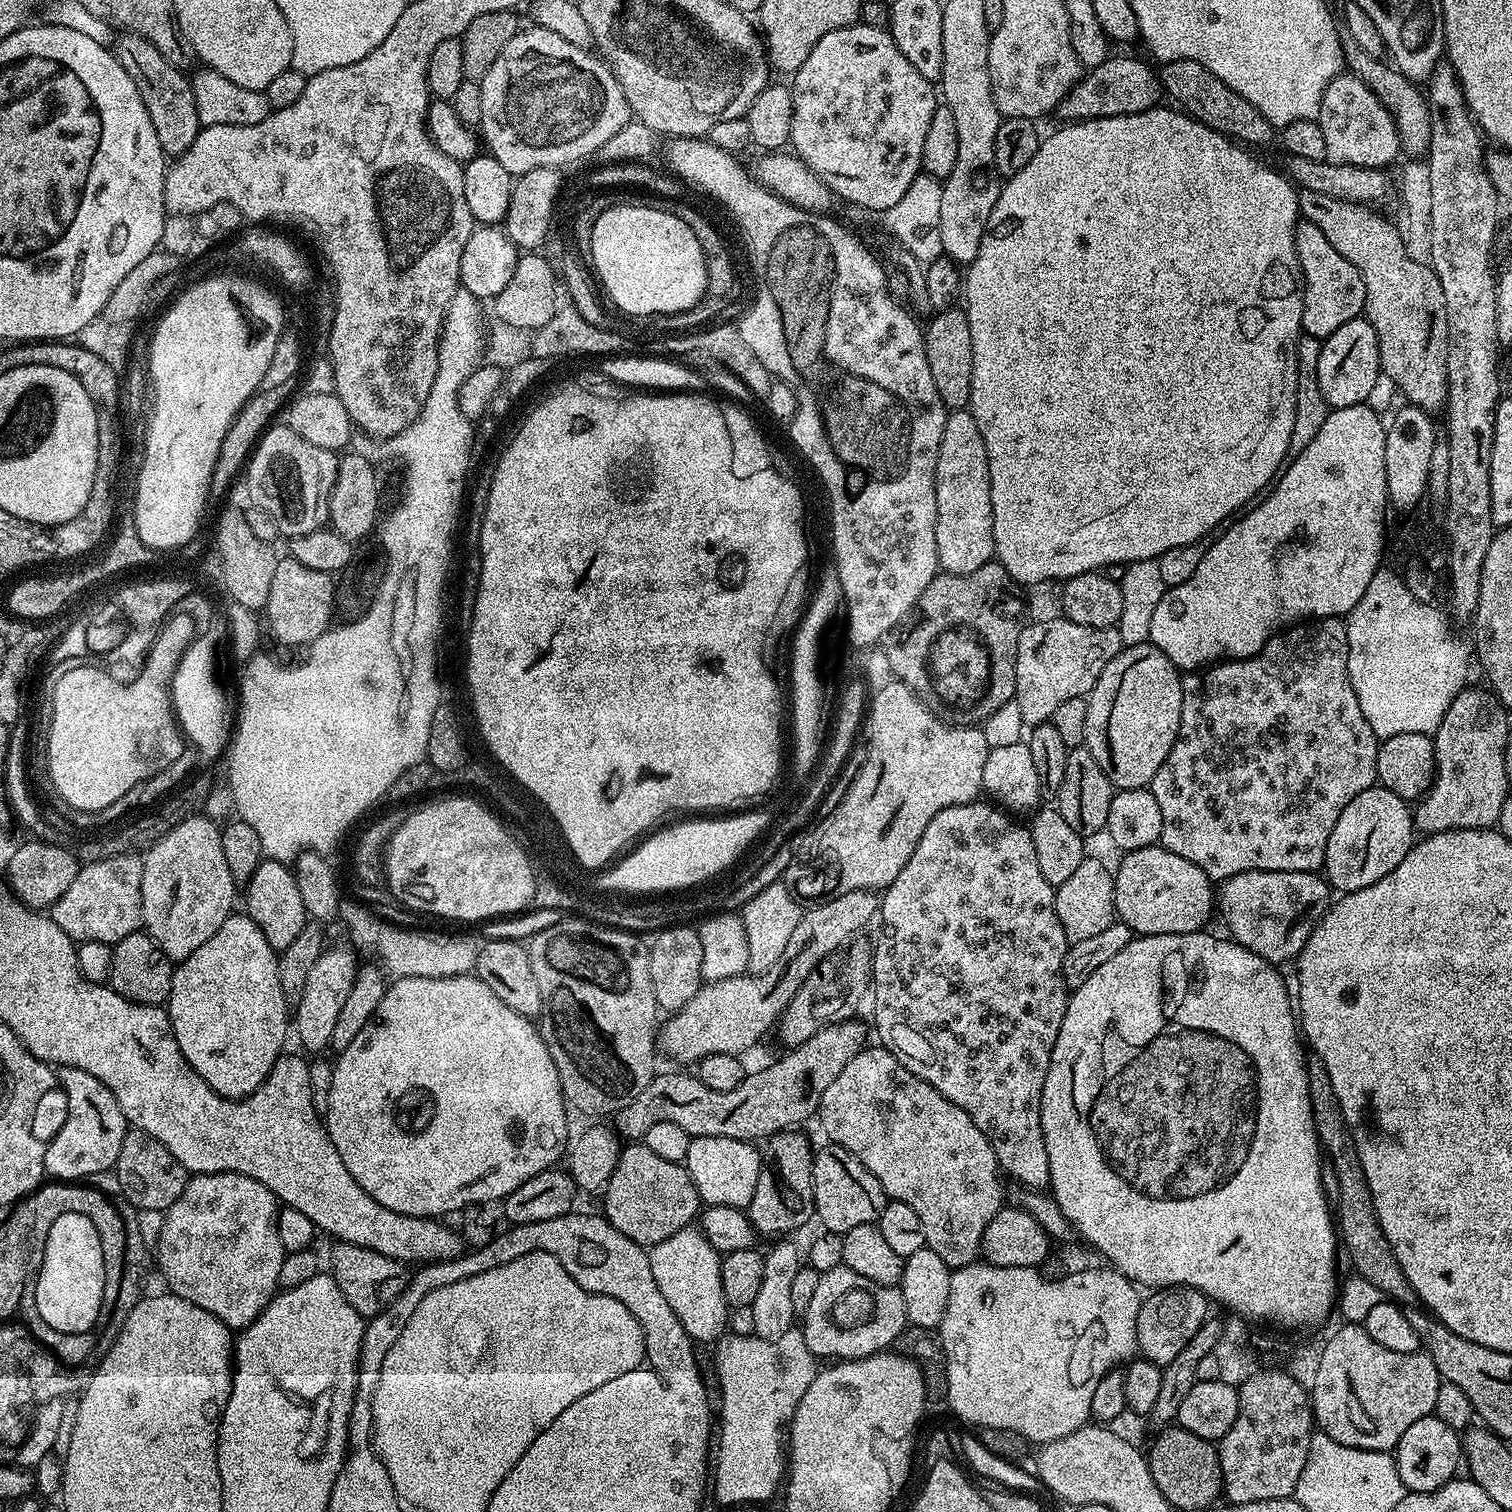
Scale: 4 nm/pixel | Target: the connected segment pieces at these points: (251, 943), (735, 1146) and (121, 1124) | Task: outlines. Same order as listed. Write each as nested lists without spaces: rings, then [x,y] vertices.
[[[246,914],[228,916],[226,922],[222,922],[222,926],[218,926],[218,931],[214,933],[214,938],[202,942],[202,946],[198,946],[198,950],[194,950],[194,954],[190,954],[190,958],[181,960],[175,965],[172,973],[172,989],[166,1001],[166,1011],[172,1023],[174,1038],[182,1050],[186,1062],[190,1062],[192,1069],[215,1092],[220,1096],[224,1096],[227,1100],[242,1100],[254,1090],[258,1090],[258,1086],[262,1086],[264,1079],[272,1072],[272,1067],[276,1064],[277,1058],[285,1051],[284,1039],[290,1036],[290,1006],[282,994],[282,986],[278,978],[279,969],[278,953],[270,946],[270,942],[266,942],[266,934],[262,934],[262,930],[258,930],[258,926]]]
[[[694,1136],[682,1161],[698,1190],[701,1201],[708,1206],[730,1206],[747,1209],[758,1186],[758,1174],[762,1163],[757,1145],[747,1140],[718,1138],[717,1136]]]
[[[74,1066],[60,1068],[60,1084],[68,1099],[66,1122],[54,1134],[48,1144],[44,1170],[49,1177],[60,1182],[80,1182],[83,1176],[96,1176],[99,1172],[115,1169],[118,1150],[122,1150],[122,1138],[130,1125],[122,1114],[122,1106],[110,1094],[110,1090],[94,1074],[78,1070]]]

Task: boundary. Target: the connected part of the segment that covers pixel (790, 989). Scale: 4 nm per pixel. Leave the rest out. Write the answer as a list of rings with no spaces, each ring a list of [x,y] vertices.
[[[863,888],[862,890],[850,890],[850,894],[835,896],[832,900],[822,900],[813,903],[803,909],[801,922],[795,927],[793,937],[786,946],[784,959],[778,967],[771,972],[764,972],[760,975],[745,974],[726,978],[725,980],[713,980],[705,983],[698,994],[682,1008],[680,1012],[669,1015],[668,1020],[663,1021],[658,1032],[658,1044],[668,1056],[681,1060],[681,1065],[695,1065],[702,1058],[710,1054],[730,1054],[740,1056],[747,1048],[752,1048],[768,1031],[773,1031],[774,1025],[784,1015],[788,1003],[794,998],[794,994],[810,978],[812,971],[820,965],[821,960],[826,959],[843,949],[853,939],[854,934],[860,934],[868,923],[877,919],[880,910],[881,897],[875,891]]]

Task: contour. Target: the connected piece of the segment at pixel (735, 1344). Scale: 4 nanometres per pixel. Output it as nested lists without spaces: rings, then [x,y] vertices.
[[[794,1326],[777,1340],[764,1340],[758,1335],[726,1335],[716,1348],[716,1376],[720,1379],[720,1396],[724,1405],[718,1408],[718,1440],[720,1447],[715,1449],[718,1456],[718,1495],[728,1506],[735,1504],[756,1504],[768,1500],[782,1484],[785,1475],[785,1445],[782,1443],[784,1416],[792,1412],[790,1404],[800,1400],[800,1393],[807,1379],[815,1379],[818,1373],[818,1360],[810,1346],[806,1346],[803,1327]]]

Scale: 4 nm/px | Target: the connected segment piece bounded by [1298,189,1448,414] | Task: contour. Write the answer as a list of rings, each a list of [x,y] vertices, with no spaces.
[[[1303,189],[1299,193],[1300,215],[1305,220],[1314,222],[1322,234],[1326,234],[1326,242],[1362,274],[1362,282],[1366,286],[1366,302],[1363,315],[1374,326],[1374,334],[1378,334],[1378,350],[1380,351],[1380,370],[1396,384],[1397,393],[1409,405],[1420,407],[1431,414],[1438,413],[1448,403],[1448,319],[1446,318],[1446,298],[1442,290],[1442,282],[1438,282],[1436,271],[1431,266],[1414,262],[1406,254],[1399,237],[1397,225],[1386,217],[1379,216],[1375,207],[1358,204],[1354,201],[1343,201],[1340,198],[1329,198],[1326,194],[1314,194],[1314,190]]]

